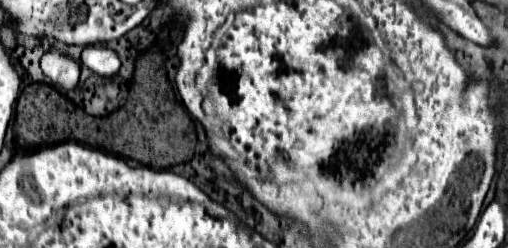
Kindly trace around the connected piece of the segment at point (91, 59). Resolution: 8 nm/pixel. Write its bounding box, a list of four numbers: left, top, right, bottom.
[82,45,120,77]

